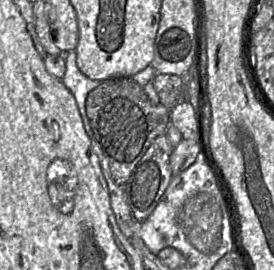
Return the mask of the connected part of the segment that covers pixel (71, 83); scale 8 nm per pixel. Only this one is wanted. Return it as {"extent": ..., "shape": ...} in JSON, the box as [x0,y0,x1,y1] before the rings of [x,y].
{"extent":[61,49,101,138],"shape":[[[75,49],[64,53],[66,53],[66,71],[61,80],[76,100],[87,135],[89,138],[93,138],[93,130],[86,114],[85,102],[88,93],[95,89],[101,82],[89,79],[78,69]]]}

